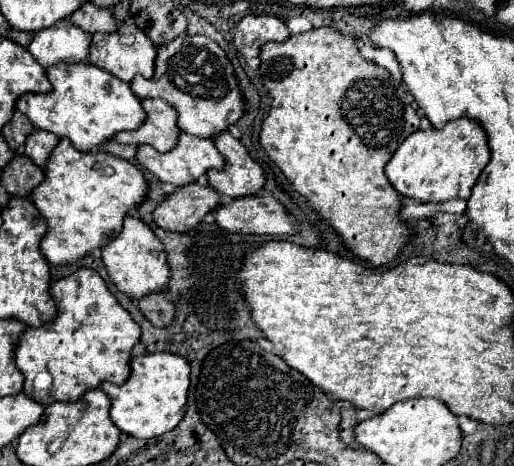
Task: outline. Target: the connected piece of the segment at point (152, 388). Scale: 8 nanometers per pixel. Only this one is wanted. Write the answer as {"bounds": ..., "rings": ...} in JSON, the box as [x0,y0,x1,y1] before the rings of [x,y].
{"bounds":[99,353,189,439],"rings":[[[145,353],[131,357],[129,379],[123,385],[101,383],[99,389],[111,399],[111,421],[125,433],[139,439],[159,437],[183,419],[189,391],[189,363],[175,353]]]}

